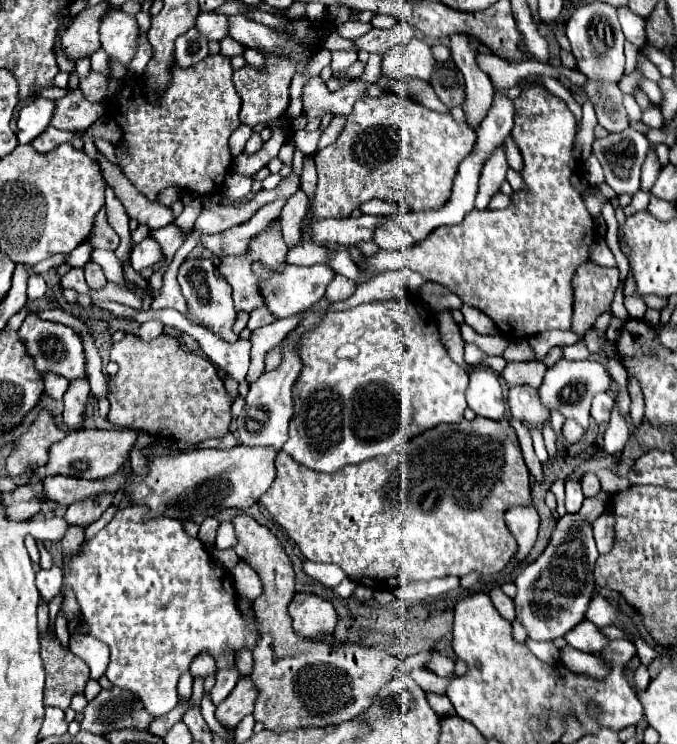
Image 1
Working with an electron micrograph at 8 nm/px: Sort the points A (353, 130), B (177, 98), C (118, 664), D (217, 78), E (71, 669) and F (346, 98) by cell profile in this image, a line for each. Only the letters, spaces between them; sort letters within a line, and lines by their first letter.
A
B D
C
E
F

